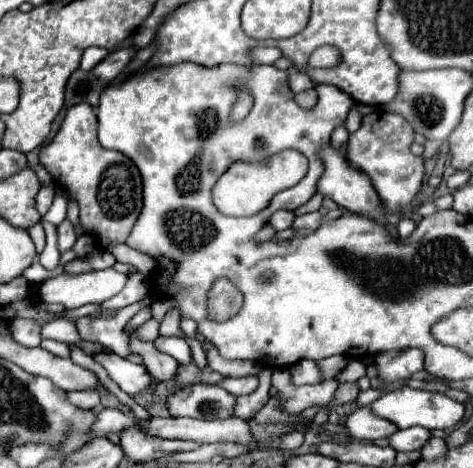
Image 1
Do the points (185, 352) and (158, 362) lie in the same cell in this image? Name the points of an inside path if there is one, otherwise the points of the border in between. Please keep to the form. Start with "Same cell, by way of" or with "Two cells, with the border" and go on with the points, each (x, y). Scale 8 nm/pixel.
Two cells, with the border (154, 342), (155, 347), (157, 347), (159, 351), (162, 351), (167, 355), (171, 355), (171, 357), (174, 357), (180, 364)

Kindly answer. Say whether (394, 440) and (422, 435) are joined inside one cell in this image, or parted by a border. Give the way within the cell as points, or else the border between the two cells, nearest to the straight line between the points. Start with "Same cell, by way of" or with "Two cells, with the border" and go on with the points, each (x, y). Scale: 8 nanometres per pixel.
Same cell, by way of (420, 433)

